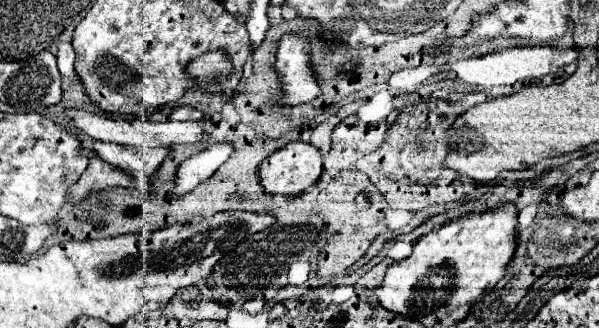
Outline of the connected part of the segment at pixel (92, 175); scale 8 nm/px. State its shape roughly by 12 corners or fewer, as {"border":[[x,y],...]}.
{"border":[[90,147],[80,153],[88,167],[68,193],[80,203],[114,187],[152,191],[148,177],[136,177],[102,161]]}

